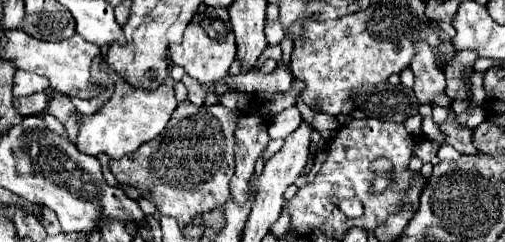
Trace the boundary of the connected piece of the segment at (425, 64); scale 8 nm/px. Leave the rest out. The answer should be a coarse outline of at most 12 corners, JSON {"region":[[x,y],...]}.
{"region":[[415,42],[409,70],[415,96],[429,104],[445,92],[445,76],[435,66],[427,42]]}

